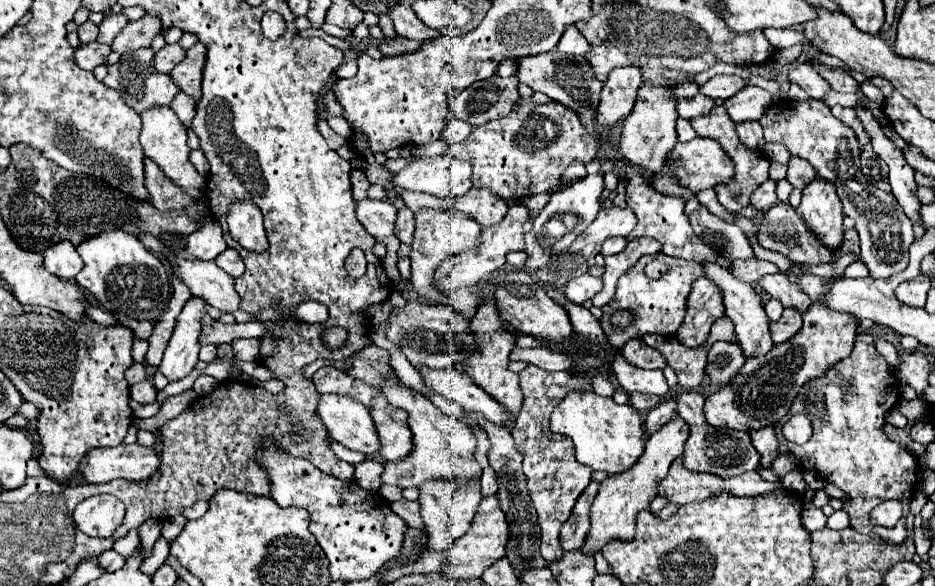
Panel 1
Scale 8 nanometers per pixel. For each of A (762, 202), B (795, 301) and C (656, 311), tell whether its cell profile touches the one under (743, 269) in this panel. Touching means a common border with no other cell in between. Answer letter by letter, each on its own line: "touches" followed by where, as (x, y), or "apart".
A: apart
B: touches (765, 275)
C: apart

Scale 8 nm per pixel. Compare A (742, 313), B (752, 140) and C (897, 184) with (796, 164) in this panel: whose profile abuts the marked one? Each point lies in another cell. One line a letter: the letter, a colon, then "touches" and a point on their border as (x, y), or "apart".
A: apart
B: apart
C: apart

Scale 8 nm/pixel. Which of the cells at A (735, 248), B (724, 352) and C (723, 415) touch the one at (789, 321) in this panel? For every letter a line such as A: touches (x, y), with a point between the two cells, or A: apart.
A: apart
B: apart
C: touches (794, 334)

